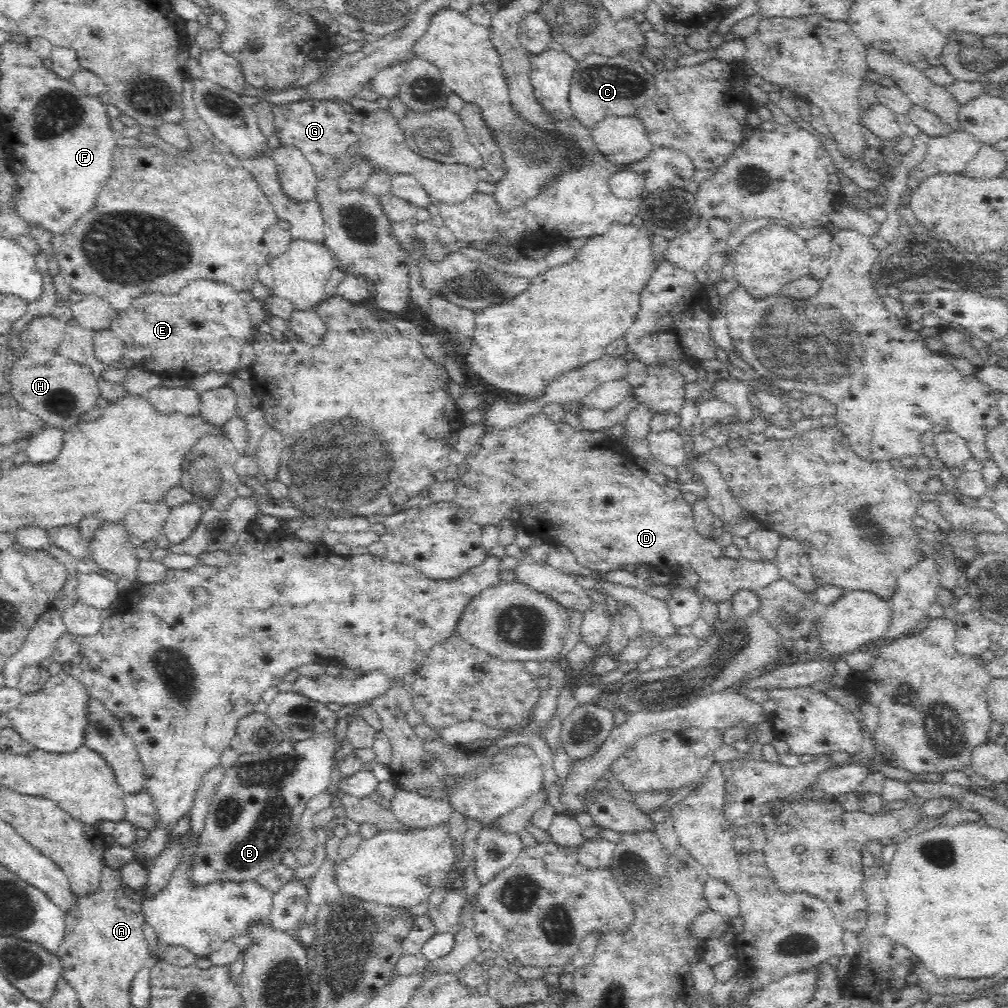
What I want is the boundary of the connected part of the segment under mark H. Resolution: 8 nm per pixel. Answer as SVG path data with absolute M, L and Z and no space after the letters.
M54 355L47 364L33 362L28 356L19 357L9 374L11 396L19 408L38 416L44 426L63 432L78 424L80 416L97 406L100 388L89 364L78 364L64 355Z

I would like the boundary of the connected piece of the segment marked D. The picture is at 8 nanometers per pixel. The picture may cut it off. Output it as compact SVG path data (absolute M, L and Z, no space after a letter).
M544 413L538 414L536 417L530 418L524 424L512 428L506 432L487 432L481 436L479 441L471 448L467 454L467 459L462 466L461 478L455 481L453 506L463 519L468 519L473 523L479 524L481 527L488 525L500 526L503 520L508 522L518 522L522 524L523 530L528 535L536 538L536 541L542 542L548 546L560 546L566 548L572 555L575 556L578 564L589 568L599 573L607 573L612 570L624 569L628 564L636 564L649 562L654 566L659 566L658 569L670 571L673 567L678 566L679 572L683 573L683 577L687 580L689 570L694 570L696 578L695 582L698 596L704 600L726 601L734 596L736 590L740 588L764 588L776 580L780 580L781 576L776 561L773 560L749 560L743 557L738 559L728 558L723 555L723 550L712 541L705 541L705 539L696 531L694 527L694 511L690 504L686 503L682 492L676 492L674 488L668 486L660 486L656 484L654 478L651 478L642 463L635 457L629 454L622 439L613 439L608 436L608 429L601 429L600 431L590 431L588 429L578 430L574 426L570 426L565 421L552 422Z

